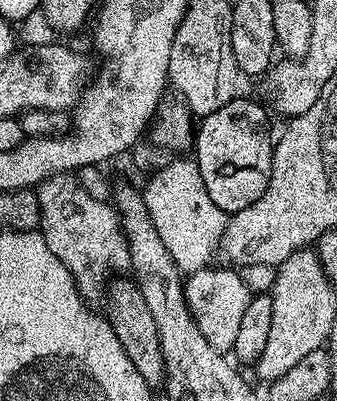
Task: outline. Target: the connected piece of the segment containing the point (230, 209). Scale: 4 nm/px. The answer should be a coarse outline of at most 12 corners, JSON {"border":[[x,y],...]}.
{"border":[[236,98],[202,117],[193,159],[234,214],[265,194],[266,110]]}

